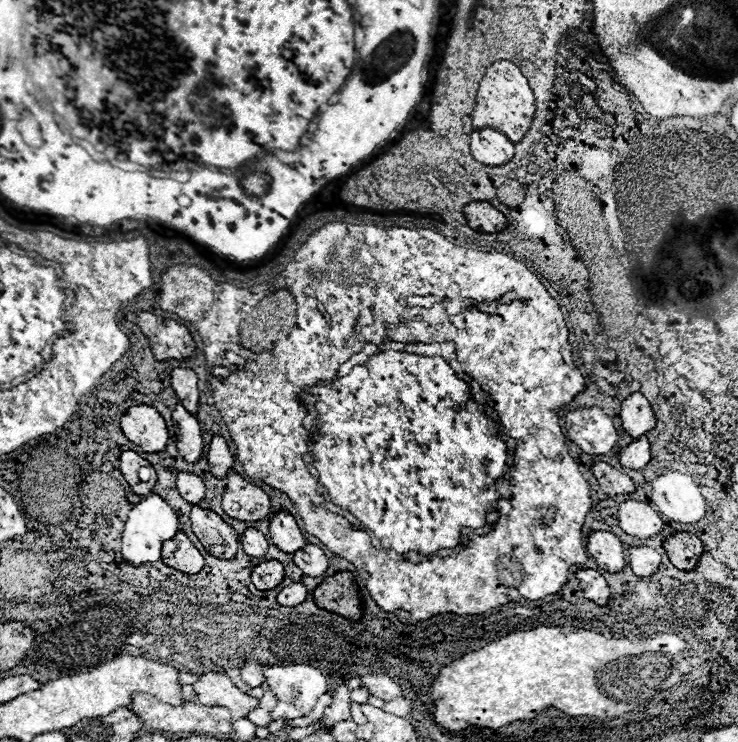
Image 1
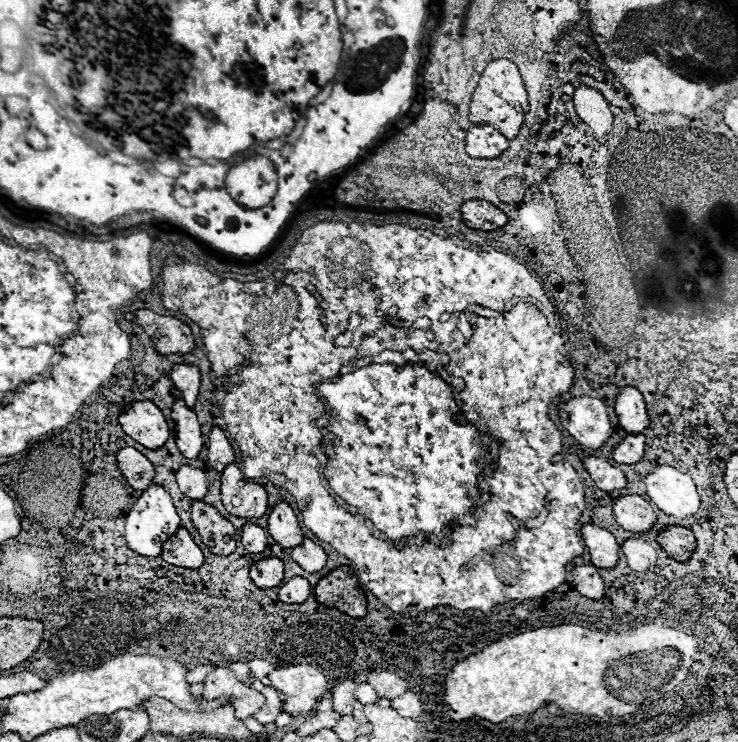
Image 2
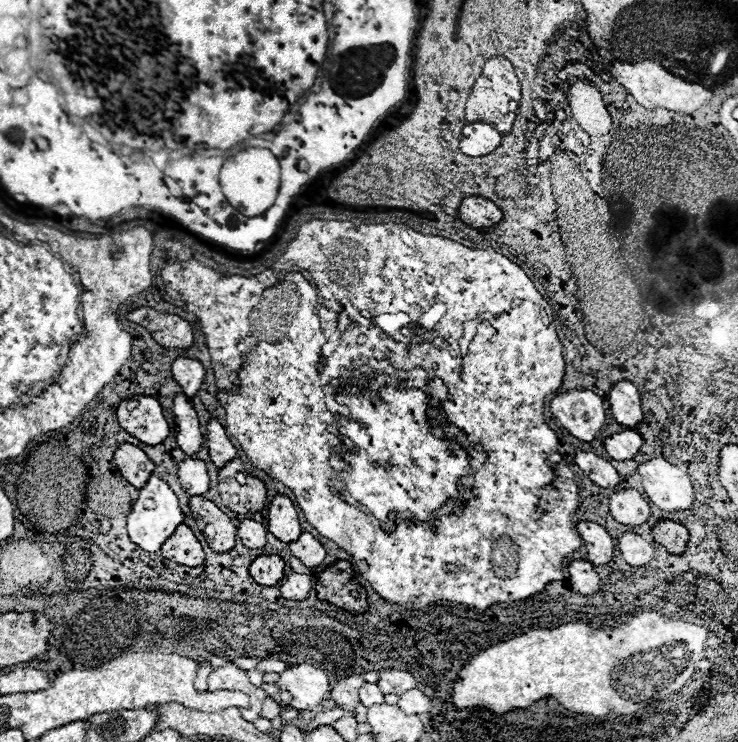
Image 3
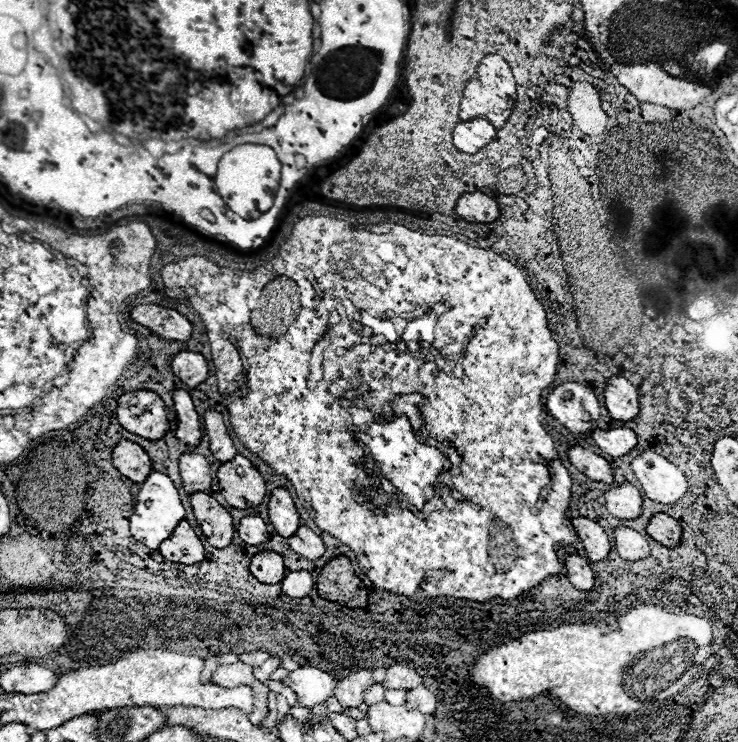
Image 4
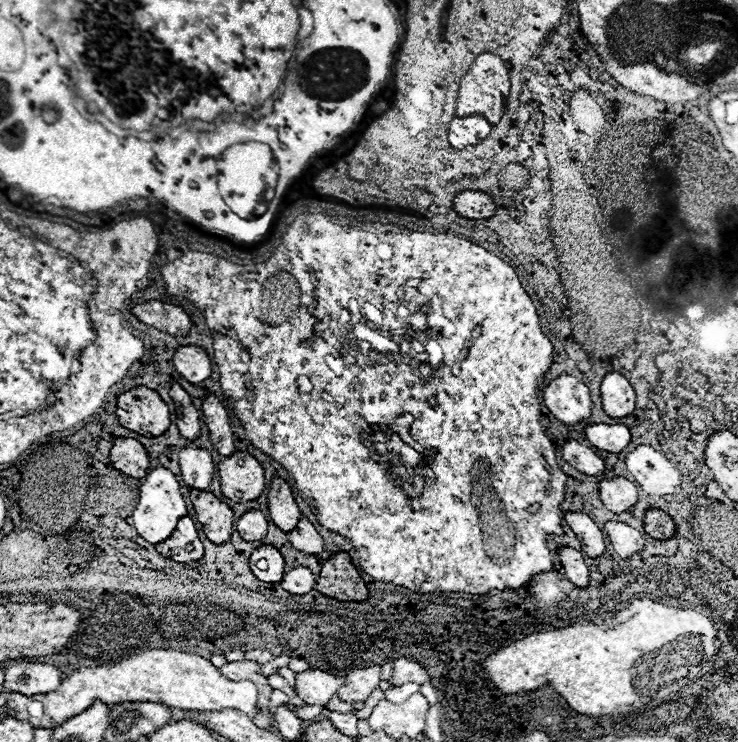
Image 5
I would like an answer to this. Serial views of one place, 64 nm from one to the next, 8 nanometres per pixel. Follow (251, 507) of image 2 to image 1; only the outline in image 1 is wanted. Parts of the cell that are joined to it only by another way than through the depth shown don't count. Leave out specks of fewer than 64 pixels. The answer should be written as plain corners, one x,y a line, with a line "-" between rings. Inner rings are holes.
234,470
228,472
226,492
222,496
224,512
242,522
258,522
270,514
270,498
258,486
248,484

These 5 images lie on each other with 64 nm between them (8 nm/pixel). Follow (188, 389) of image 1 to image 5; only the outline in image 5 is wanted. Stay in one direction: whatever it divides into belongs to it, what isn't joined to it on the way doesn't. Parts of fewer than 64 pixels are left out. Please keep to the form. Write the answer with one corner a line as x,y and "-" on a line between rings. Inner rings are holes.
180,346
174,354
174,370
190,384
198,384
210,376
212,362
202,348

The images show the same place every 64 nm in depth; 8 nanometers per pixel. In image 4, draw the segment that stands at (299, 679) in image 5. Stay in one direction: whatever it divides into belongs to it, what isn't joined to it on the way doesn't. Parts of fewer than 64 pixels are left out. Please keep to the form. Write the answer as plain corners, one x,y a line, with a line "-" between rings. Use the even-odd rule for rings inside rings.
302,664
292,674
294,676
284,678
282,684
290,686
290,690
296,694
298,706
316,708
318,704
322,704
334,696
336,680
328,672
318,670
314,666
308,666
308,664

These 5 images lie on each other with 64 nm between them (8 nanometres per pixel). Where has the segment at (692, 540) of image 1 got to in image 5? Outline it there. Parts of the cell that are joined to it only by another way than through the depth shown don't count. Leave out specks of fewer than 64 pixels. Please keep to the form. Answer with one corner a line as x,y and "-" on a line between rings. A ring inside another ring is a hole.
648,510
646,518
644,518
644,530
646,530
648,536
652,536
656,540
668,540
676,532
676,524
666,512

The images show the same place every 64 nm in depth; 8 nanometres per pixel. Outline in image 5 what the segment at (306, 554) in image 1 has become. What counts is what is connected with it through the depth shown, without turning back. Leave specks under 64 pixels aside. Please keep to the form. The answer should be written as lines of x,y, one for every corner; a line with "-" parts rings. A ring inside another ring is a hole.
302,518
296,526
296,530
292,530
288,534
288,540
296,550
306,552
306,554
320,554
324,550
322,536
314,530
314,526
306,518

